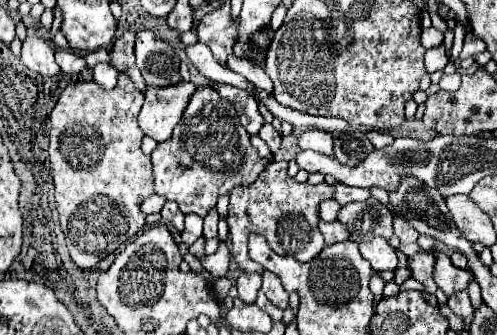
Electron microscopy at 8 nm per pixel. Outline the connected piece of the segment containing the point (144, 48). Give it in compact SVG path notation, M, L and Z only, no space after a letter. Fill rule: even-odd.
M150 30L136 34L136 66L140 68L148 86L174 86L182 80L178 68L180 60L172 46L156 38Z

